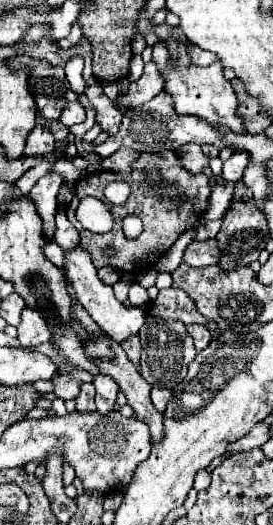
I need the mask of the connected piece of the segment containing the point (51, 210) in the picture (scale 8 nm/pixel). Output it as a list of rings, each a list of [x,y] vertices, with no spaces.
[[[47,173],[41,177],[31,189],[29,197],[37,205],[37,213],[43,219],[43,233],[47,233],[47,241],[55,235],[55,213],[57,213],[57,191],[63,185],[63,177],[55,173]]]

